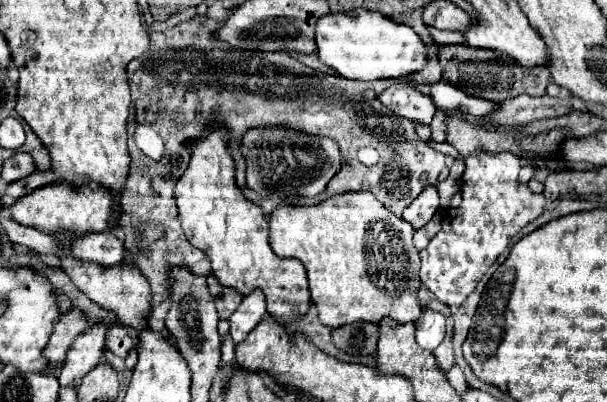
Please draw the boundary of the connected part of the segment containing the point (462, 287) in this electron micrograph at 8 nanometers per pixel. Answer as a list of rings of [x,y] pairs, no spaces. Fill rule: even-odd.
[[[471,154],[465,160],[467,168],[461,178],[461,196],[463,202],[459,208],[451,208],[447,212],[447,218],[443,220],[441,230],[431,238],[429,246],[423,248],[421,254],[421,270],[419,276],[423,284],[435,294],[437,300],[441,300],[447,306],[461,306],[467,296],[477,288],[483,274],[491,268],[491,264],[499,258],[499,254],[507,248],[509,240],[523,230],[531,220],[541,216],[545,208],[543,194],[533,194],[527,186],[517,182],[517,172],[521,168],[521,162],[513,154]]]

